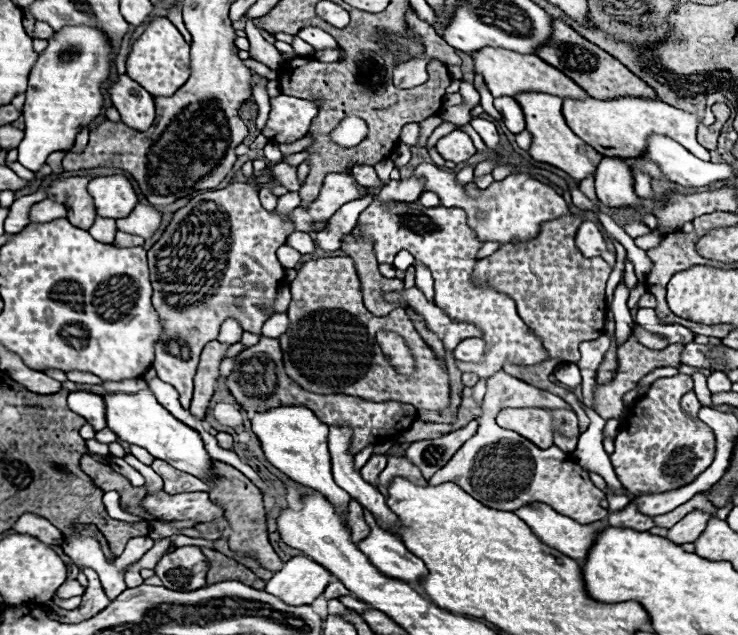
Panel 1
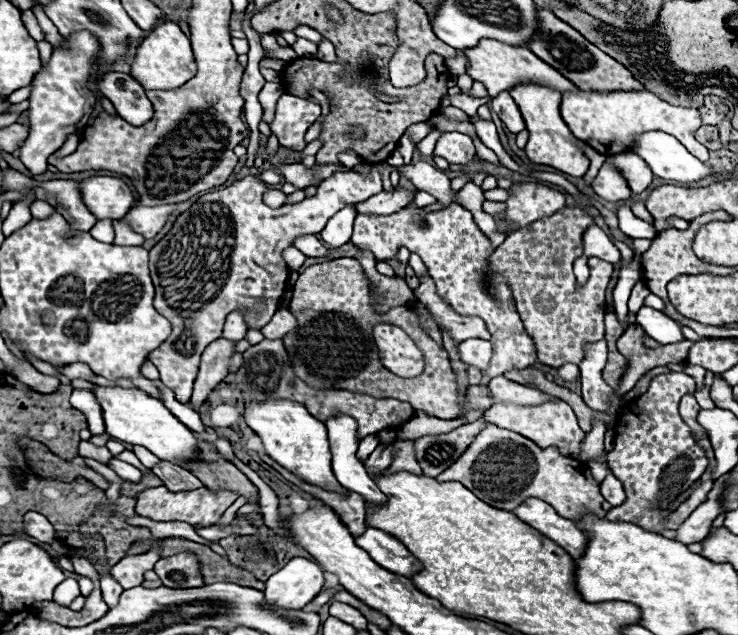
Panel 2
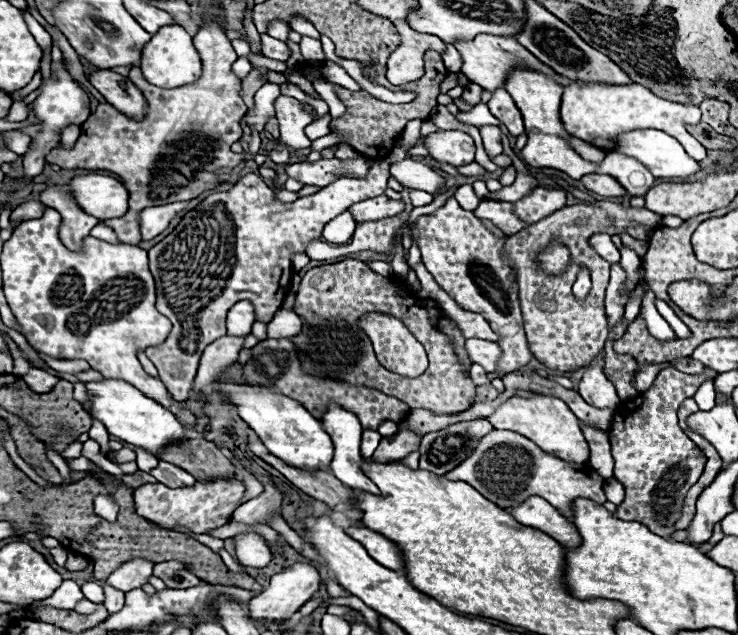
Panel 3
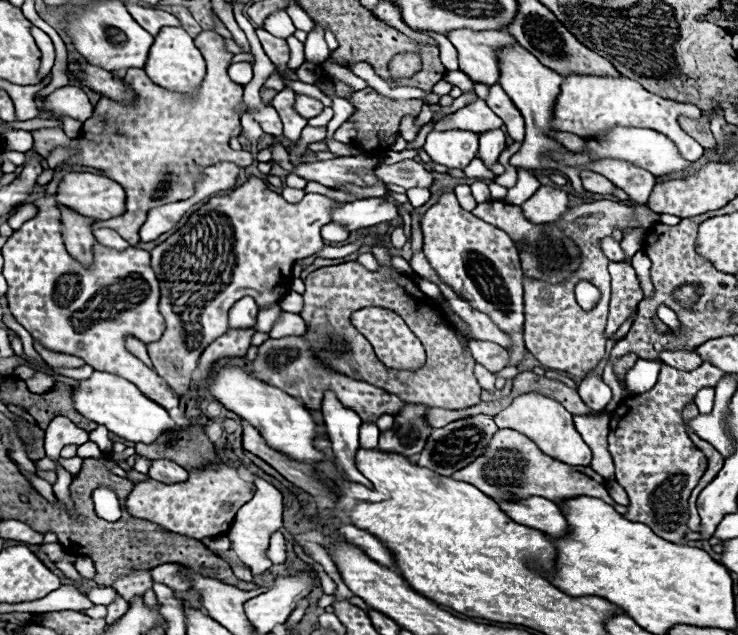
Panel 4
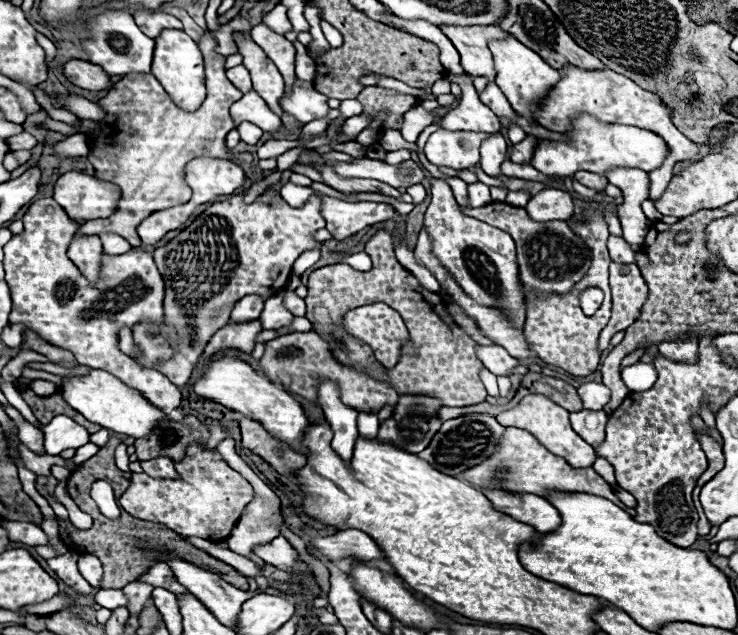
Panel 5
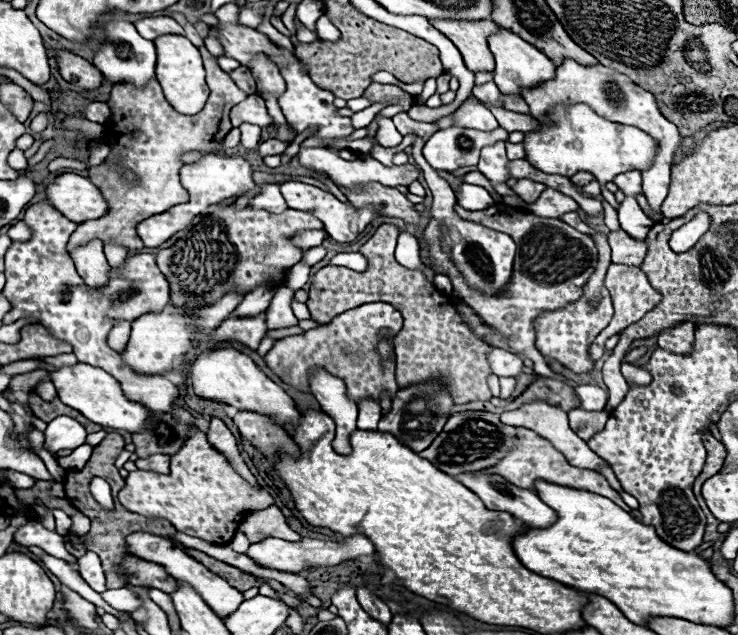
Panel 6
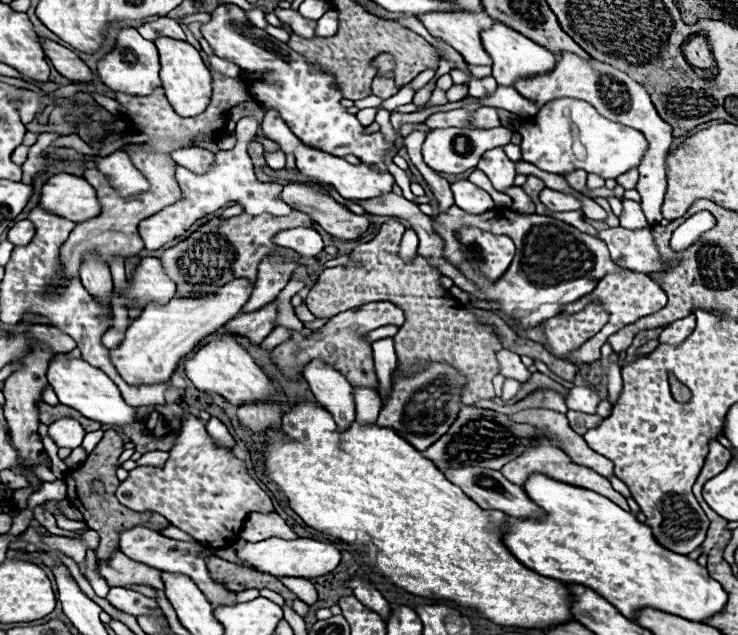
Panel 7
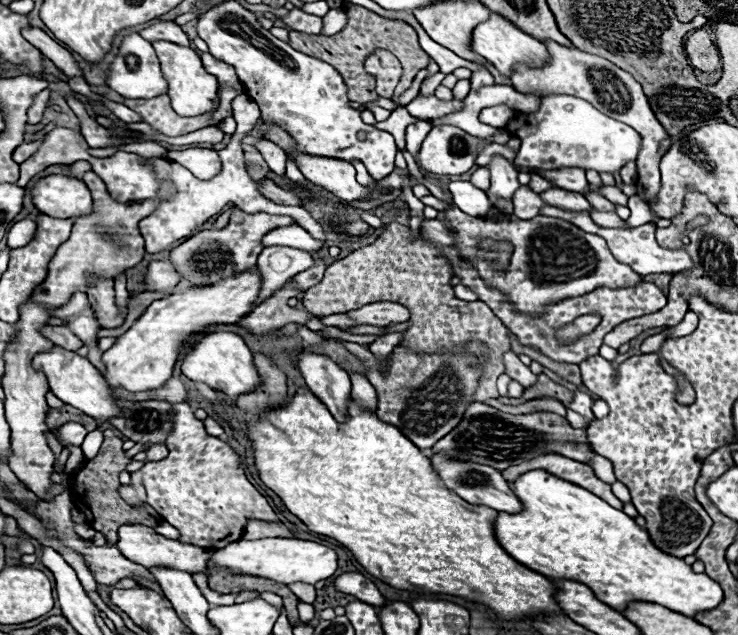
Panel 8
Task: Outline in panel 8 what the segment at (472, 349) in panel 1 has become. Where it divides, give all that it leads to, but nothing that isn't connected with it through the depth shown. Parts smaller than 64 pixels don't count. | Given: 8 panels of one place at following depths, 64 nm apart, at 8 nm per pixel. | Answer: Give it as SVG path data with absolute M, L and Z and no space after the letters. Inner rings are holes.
M506 352L506 354L504 354L504 364L506 364L506 374L508 374L512 380L520 382L524 388L530 388L530 386L536 384L538 376L532 374L532 370L530 370L526 364L522 364L520 358L518 358L514 352Z

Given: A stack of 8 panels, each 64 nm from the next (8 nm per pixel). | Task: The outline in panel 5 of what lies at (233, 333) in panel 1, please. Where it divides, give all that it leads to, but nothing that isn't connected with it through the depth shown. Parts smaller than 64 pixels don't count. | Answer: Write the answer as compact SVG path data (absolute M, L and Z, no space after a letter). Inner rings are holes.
M244 296L242 300L238 300L232 308L230 320L232 322L250 322L250 320L258 320L260 314L264 310L264 300L260 300L260 296Z

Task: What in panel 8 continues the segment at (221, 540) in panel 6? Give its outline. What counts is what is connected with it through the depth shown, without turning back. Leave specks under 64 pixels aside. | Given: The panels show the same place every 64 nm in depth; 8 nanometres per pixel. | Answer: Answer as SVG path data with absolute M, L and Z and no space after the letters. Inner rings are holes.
M186 400L172 404L172 410L174 410L172 418L174 428L166 440L166 446L170 446L168 458L158 462L148 462L142 470L132 472L132 484L122 486L120 496L132 506L136 506L138 502L148 502L162 516L164 522L180 530L180 540L184 540L184 544L196 544L200 548L224 548L226 544L240 540L250 520L278 522L278 516L270 508L268 500L244 476L244 470L240 468L234 450L226 442L206 434L202 420L194 418Z

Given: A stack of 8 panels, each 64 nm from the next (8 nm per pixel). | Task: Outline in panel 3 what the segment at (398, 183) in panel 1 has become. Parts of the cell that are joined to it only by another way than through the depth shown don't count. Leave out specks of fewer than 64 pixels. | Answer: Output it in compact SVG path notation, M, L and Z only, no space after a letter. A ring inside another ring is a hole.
M388 196L368 198L368 200L362 200L362 202L356 202L348 208L348 212L352 214L356 224L360 224L362 220L382 220L382 218L388 218L388 216L396 216L402 210L404 210L404 202L392 200Z

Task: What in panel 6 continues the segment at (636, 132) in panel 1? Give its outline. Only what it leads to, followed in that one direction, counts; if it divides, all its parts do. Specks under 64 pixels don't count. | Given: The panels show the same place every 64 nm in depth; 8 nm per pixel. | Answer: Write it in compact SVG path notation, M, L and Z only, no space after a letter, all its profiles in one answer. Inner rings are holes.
M564 60L558 68L556 68L556 76L548 82L540 82L532 88L526 88L524 92L520 92L522 98L528 102L530 112L534 118L544 118L546 112L554 106L554 104L588 104L596 114L600 114L606 120L612 122L620 122L620 124L628 124L628 126L636 126L642 132L648 132L658 143L657 154L654 158L652 166L642 173L642 192L648 200L648 208L656 214L660 214L660 204L664 202L664 196L668 194L668 184L670 184L670 168L674 164L674 156L680 150L682 144L682 136L678 134L678 128L668 122L662 112L656 106L656 100L650 92L646 92L644 88L640 88L638 84L634 84L628 76L606 68L602 64L596 66L582 66L576 64L576 60Z

